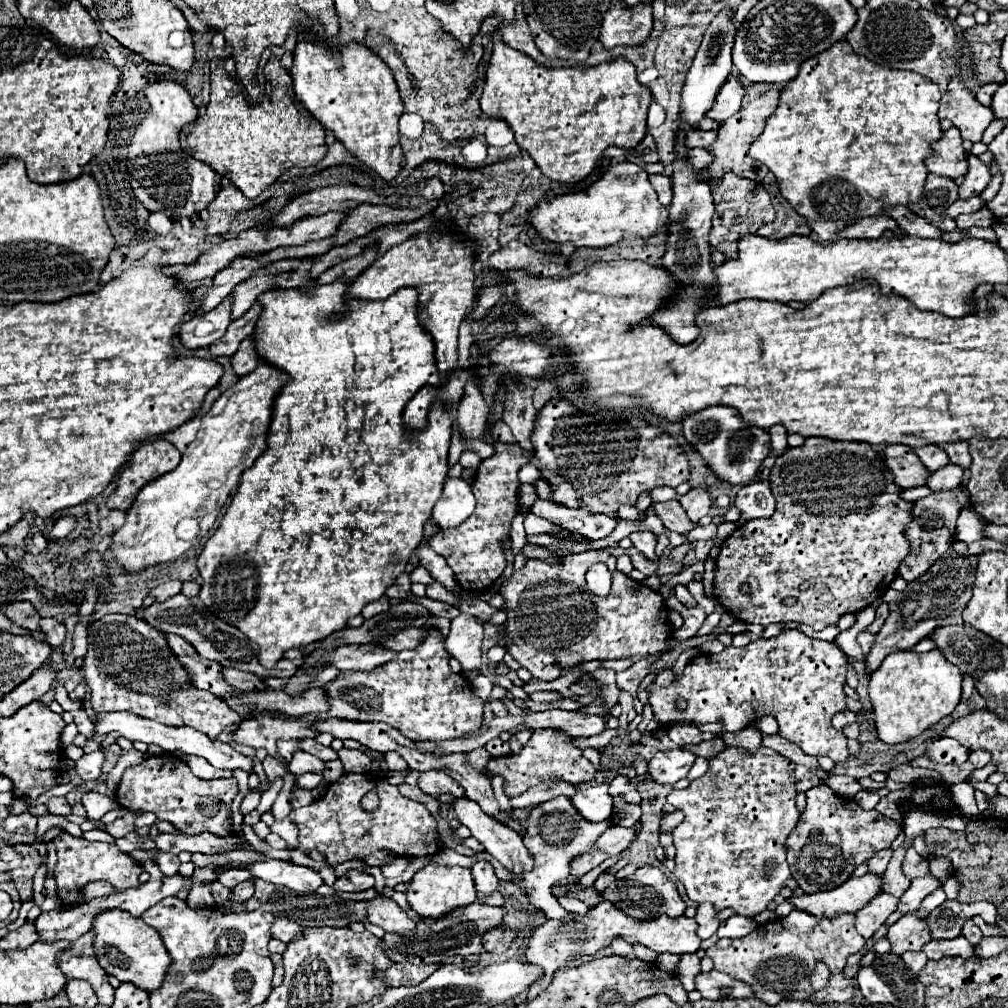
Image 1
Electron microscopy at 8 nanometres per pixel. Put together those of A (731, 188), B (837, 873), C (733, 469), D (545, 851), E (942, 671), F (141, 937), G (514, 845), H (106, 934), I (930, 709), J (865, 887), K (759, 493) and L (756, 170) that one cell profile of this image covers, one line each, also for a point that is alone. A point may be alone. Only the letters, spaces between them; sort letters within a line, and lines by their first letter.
A
B
C
D
E I
F H
G
J
K
L

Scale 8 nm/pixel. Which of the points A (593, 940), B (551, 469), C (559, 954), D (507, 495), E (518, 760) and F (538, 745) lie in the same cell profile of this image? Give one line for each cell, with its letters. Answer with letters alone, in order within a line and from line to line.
A C
B
D
E F

